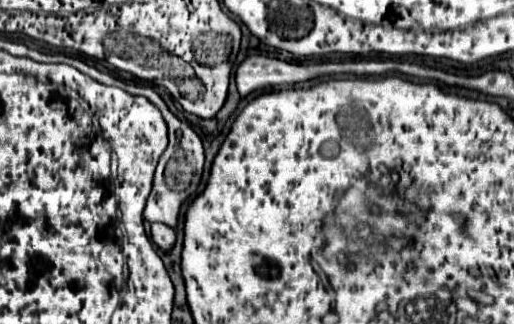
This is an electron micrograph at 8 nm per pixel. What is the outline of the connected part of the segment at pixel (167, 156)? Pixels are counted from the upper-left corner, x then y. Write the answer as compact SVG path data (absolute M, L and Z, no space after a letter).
M117 82L119 88L123 88L125 92L129 94L141 94L141 96L147 96L147 100L151 100L163 114L165 122L167 122L167 128L169 128L169 146L165 150L165 154L161 156L159 160L159 166L155 170L155 180L153 180L153 192L147 200L147 206L145 206L145 220L149 224L153 222L163 222L167 226L171 226L173 230L177 228L177 220L179 220L179 210L183 206L183 202L187 198L191 198L197 188L199 188L199 182L201 182L201 176L203 176L203 164L205 164L205 154L203 154L203 144L201 144L201 138L195 134L195 130L181 122L177 116L173 116L169 112L169 108L165 106L165 102L161 100L161 96L149 88L149 86L139 86L135 82Z

